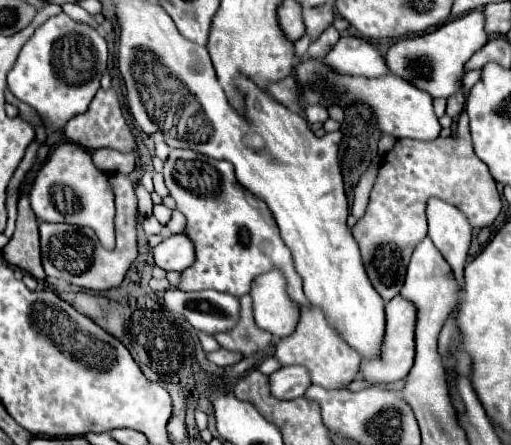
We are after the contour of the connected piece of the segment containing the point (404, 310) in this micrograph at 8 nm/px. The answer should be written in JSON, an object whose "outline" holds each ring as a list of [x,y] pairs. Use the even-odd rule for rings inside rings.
{"outline":[[[398,295],[386,303],[384,345],[380,347],[380,357],[374,357],[372,361],[362,361],[360,377],[364,381],[368,381],[370,385],[384,385],[384,383],[396,383],[408,375],[414,363],[414,321],[416,321],[416,309],[410,301]]]}

